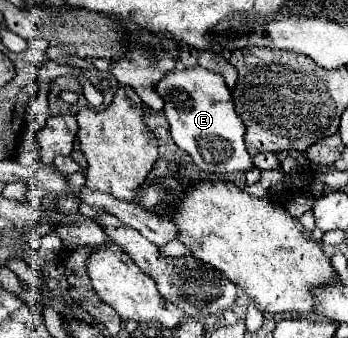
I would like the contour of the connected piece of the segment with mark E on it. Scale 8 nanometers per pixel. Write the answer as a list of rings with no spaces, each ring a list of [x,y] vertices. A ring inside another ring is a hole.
[[[204,68],[172,70],[158,82],[158,94],[164,98],[164,114],[170,122],[170,134],[178,148],[186,150],[194,162],[208,174],[246,172],[254,167],[244,146],[244,124],[234,110],[230,90],[220,74]]]

